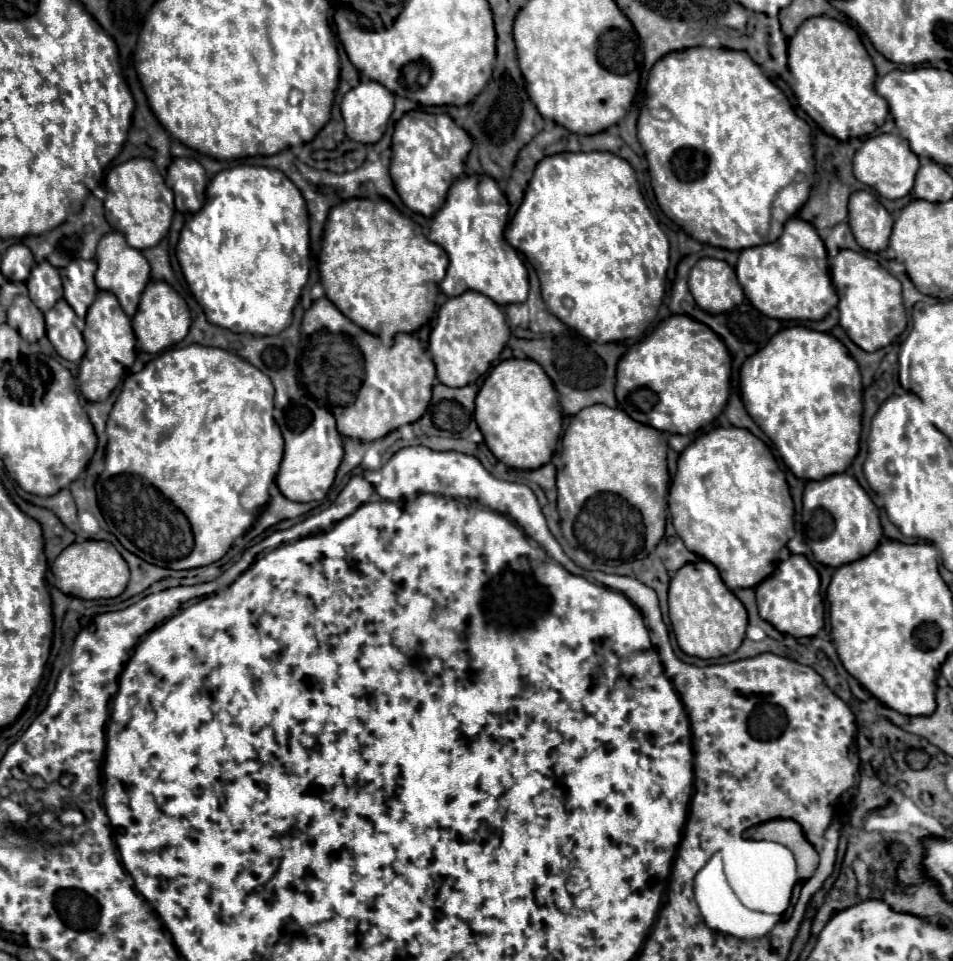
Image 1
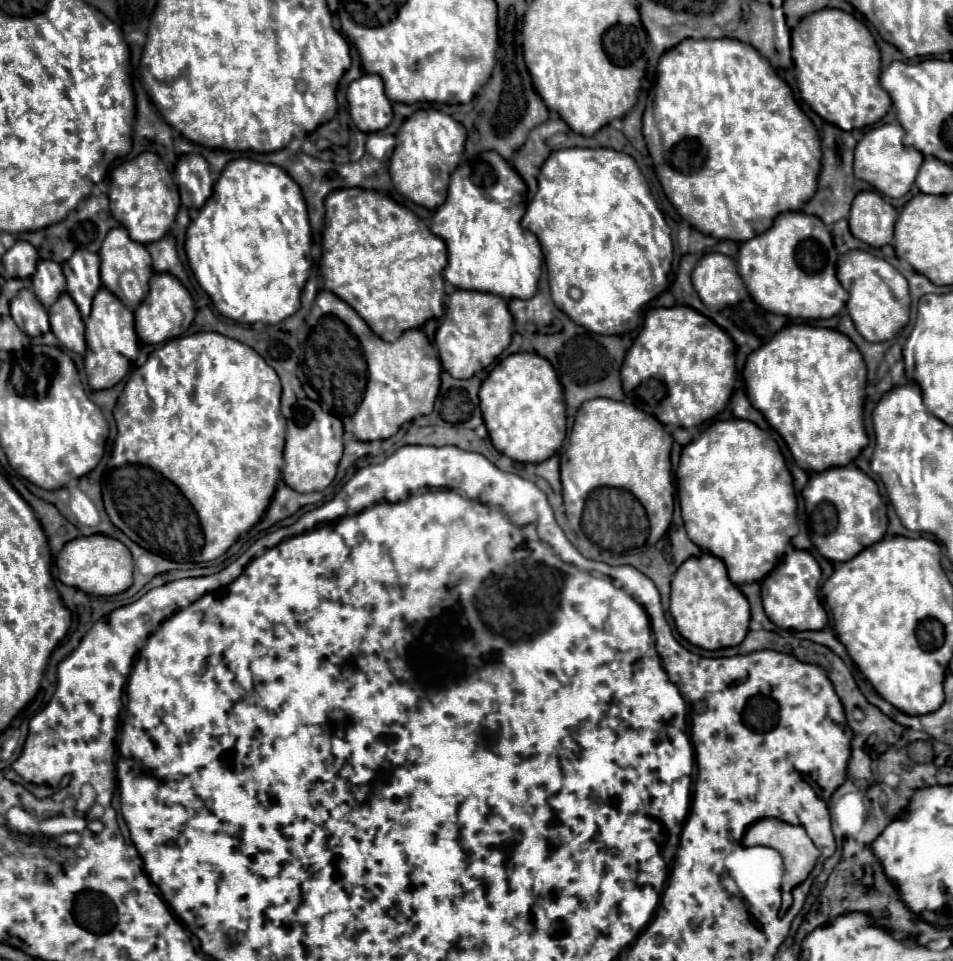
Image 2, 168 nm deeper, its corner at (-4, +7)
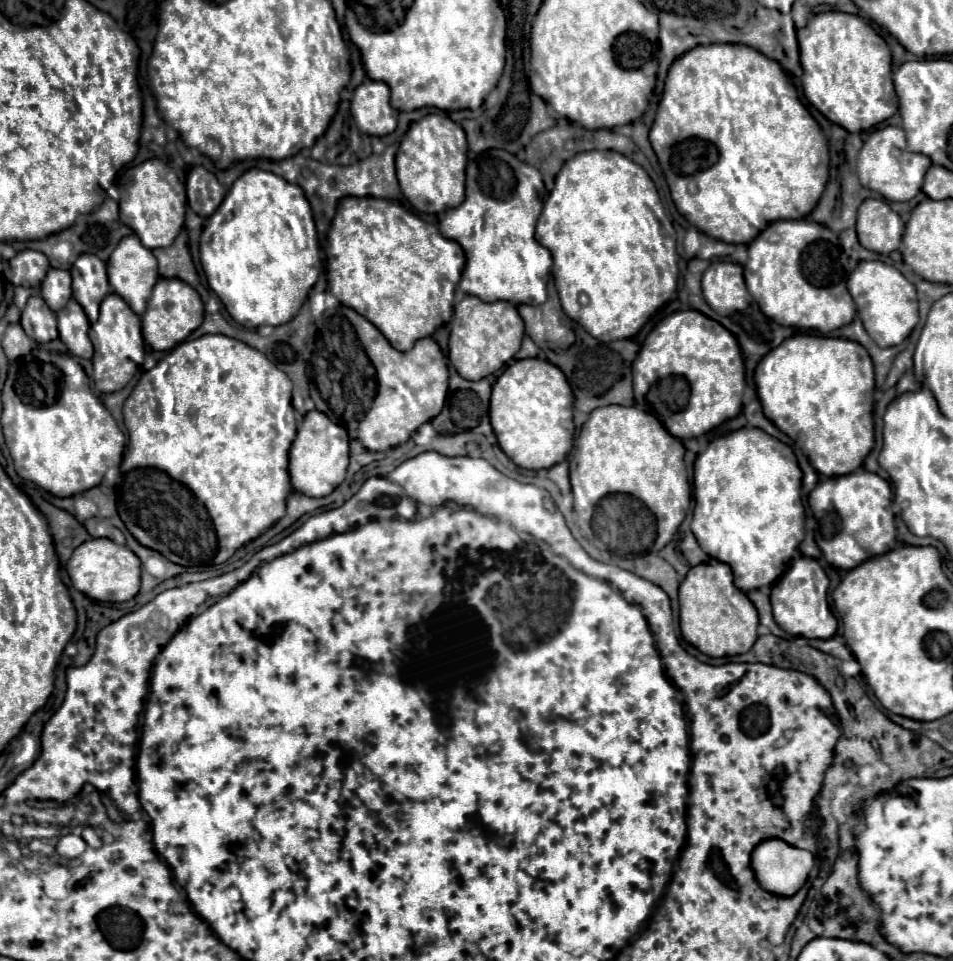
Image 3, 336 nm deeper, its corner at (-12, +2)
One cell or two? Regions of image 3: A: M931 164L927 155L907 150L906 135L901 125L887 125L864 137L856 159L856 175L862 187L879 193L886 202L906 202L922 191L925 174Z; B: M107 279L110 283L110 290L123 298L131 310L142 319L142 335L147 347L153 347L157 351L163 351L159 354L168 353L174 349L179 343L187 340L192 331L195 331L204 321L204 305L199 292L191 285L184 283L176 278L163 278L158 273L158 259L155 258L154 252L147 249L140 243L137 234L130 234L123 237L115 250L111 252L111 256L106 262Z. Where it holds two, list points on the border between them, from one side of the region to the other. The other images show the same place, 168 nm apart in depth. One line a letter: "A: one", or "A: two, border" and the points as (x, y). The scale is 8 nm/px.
A: one
B: two, border (160, 277), (152, 287), (151, 294), (141, 316)

